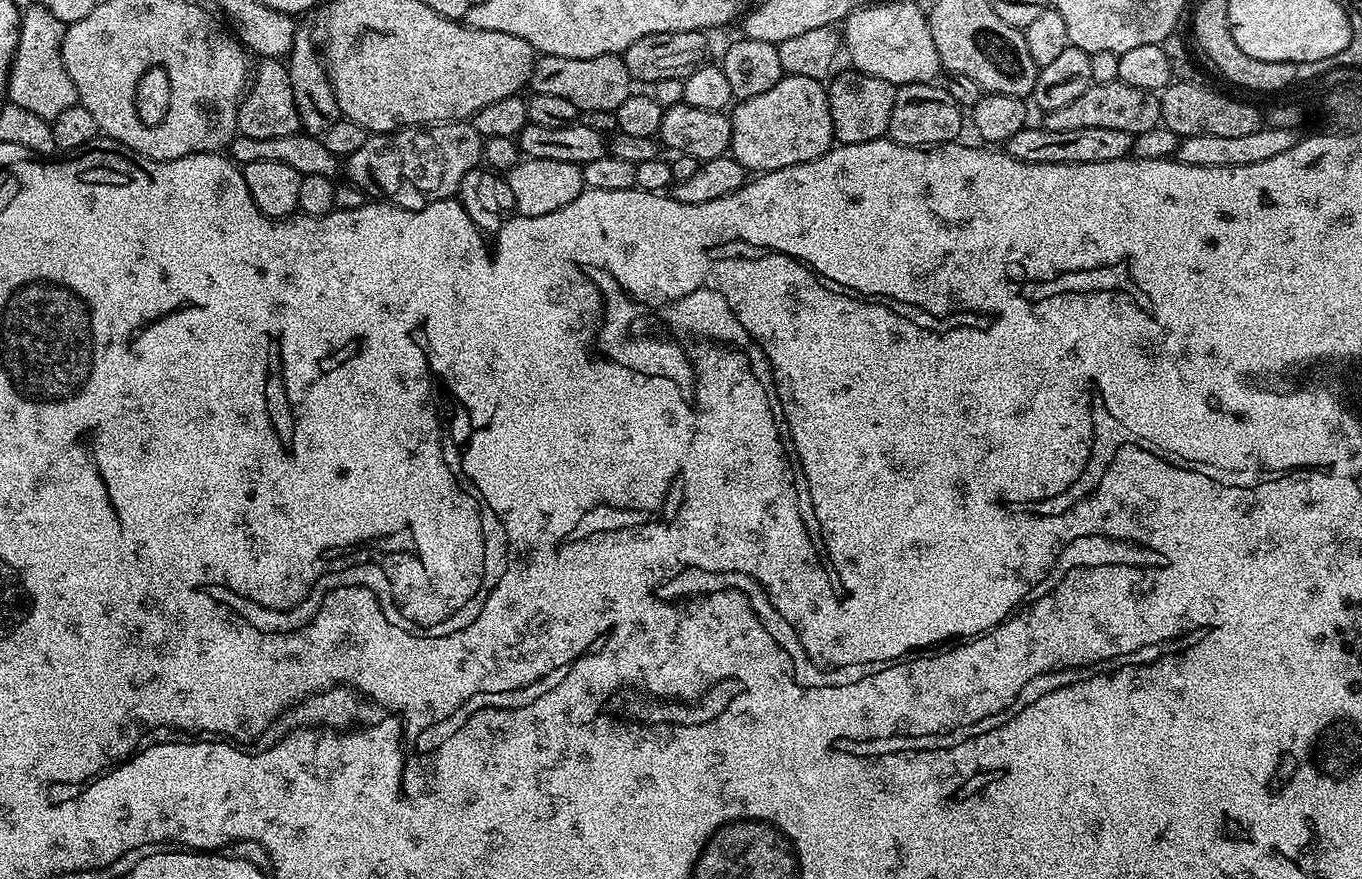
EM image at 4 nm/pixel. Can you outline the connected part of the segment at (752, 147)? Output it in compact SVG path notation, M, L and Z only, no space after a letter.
M785 74L777 84L770 86L770 90L739 101L731 109L730 119L730 155L752 174L773 172L817 160L819 156L825 156L834 144L828 89L814 78Z

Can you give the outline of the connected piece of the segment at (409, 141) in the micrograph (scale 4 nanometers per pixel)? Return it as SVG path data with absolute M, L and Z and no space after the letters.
M445 122L431 126L413 126L394 132L369 135L359 150L346 158L347 178L353 185L372 198L383 198L387 203L400 208L425 208L439 200L455 197L460 191L462 178L481 163L484 140L468 122Z

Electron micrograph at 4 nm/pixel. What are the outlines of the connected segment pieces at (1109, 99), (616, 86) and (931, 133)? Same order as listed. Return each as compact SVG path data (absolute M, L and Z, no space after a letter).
M1121 80L1109 84L1093 84L1074 102L1059 110L1047 113L1042 120L1043 127L1052 132L1062 130L1086 130L1090 126L1102 126L1106 130L1123 132L1145 132L1161 123L1160 97L1157 93L1126 86Z
M541 55L532 67L531 91L535 94L551 94L557 98L570 98L581 113L608 112L615 114L618 106L633 95L634 81L626 70L623 55L599 56L598 58L562 58Z
M939 83L902 84L896 89L894 110L890 110L890 126L886 133L887 139L895 144L904 144L907 148L927 148L951 144L956 136L966 128L965 109L951 97L947 87Z

